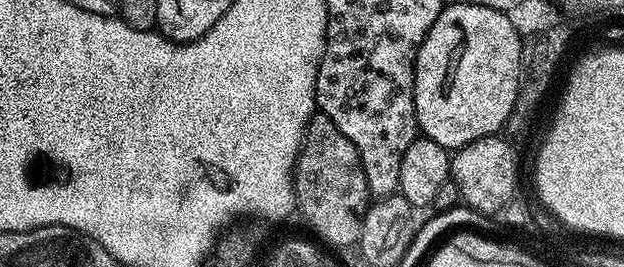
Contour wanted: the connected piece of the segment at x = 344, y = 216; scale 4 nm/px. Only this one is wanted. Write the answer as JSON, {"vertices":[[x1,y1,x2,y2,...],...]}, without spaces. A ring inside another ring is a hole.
{"vertices":[[320,112,314,113,305,126,305,137,301,140,297,163,293,166,293,197,296,213,298,215,301,213,305,217,306,224,318,234,316,237,322,243,325,241,329,246,353,247,360,243,365,211,371,205,371,195,367,176,363,172,361,154,355,148,355,144,351,144,351,140,347,140,347,136,343,136,343,132,335,128,333,121]]}

